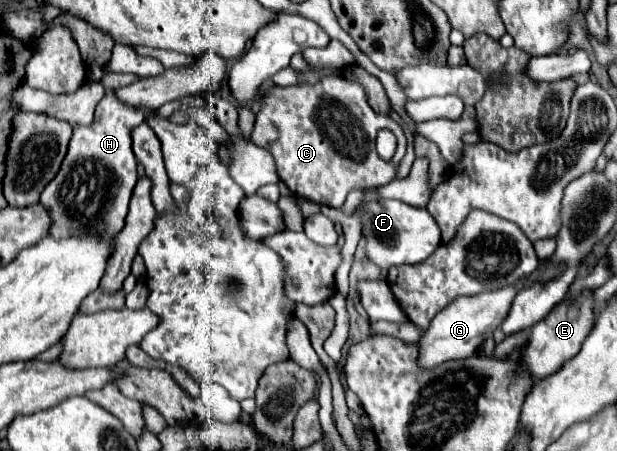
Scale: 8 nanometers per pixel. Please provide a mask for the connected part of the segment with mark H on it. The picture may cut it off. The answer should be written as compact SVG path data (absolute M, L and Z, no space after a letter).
M107 90L95 108L95 122L91 126L77 126L73 130L73 138L69 142L69 152L61 164L61 170L47 184L47 188L41 194L41 204L49 208L51 218L53 218L53 226L49 232L53 238L81 236L81 234L113 236L123 228L127 208L129 208L129 198L131 198L133 186L137 182L137 160L131 150L131 134L129 132L135 126L139 126L141 120L143 120L141 110L123 104L121 100L117 100L113 90Z

